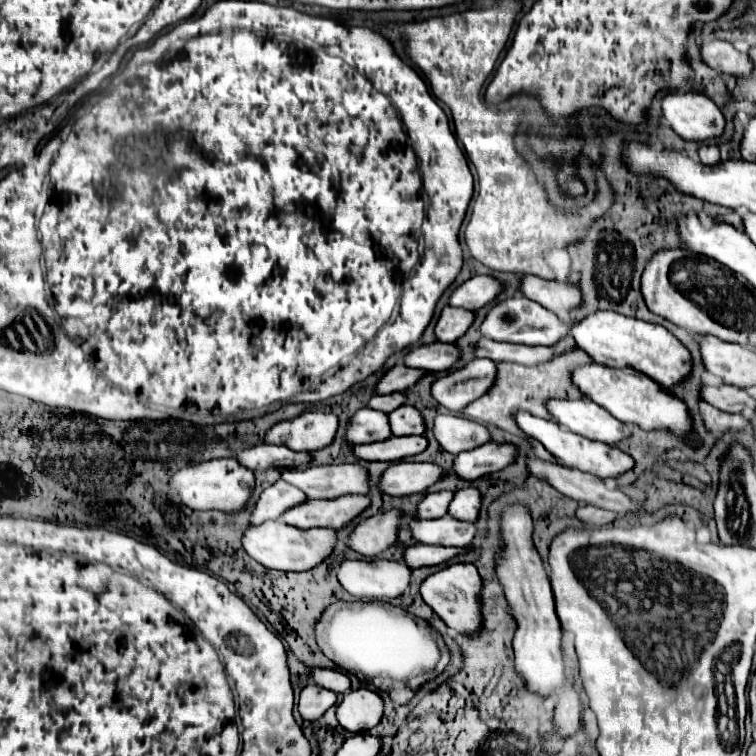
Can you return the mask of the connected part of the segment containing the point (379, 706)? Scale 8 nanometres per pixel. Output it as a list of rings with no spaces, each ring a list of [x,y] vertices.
[[[349,689],[337,705],[337,721],[351,733],[367,731],[379,723],[383,715],[383,699],[369,689]]]

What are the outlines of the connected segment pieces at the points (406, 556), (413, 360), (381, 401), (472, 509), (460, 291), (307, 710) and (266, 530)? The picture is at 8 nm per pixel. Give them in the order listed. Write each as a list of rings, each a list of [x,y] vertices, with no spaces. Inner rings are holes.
[[[415,543],[403,551],[403,561],[407,567],[417,569],[423,565],[439,565],[457,553],[463,553],[463,549],[457,547],[439,547],[439,545],[425,545],[425,543]]]
[[[429,343],[415,347],[403,357],[403,365],[411,369],[423,369],[423,371],[447,371],[457,361],[459,351],[455,345],[449,343]]]
[[[389,393],[389,395],[375,395],[369,399],[367,407],[391,413],[395,407],[401,407],[405,403],[405,397],[401,393]]]
[[[475,487],[459,489],[455,491],[449,503],[449,515],[459,521],[475,521],[479,515],[479,505],[481,505],[481,493]]]
[[[477,275],[473,279],[465,281],[463,285],[459,285],[457,289],[453,289],[447,303],[449,303],[449,307],[461,307],[467,311],[477,311],[479,307],[489,303],[499,291],[501,291],[501,287],[493,277]]]
[[[309,683],[299,695],[299,713],[305,721],[319,719],[337,701],[337,693]]]
[[[265,521],[259,527],[249,527],[243,533],[243,549],[249,557],[257,563],[265,565],[267,569],[277,571],[307,571],[321,563],[325,557],[331,555],[335,545],[335,531],[333,529],[297,529],[285,525],[283,521]]]

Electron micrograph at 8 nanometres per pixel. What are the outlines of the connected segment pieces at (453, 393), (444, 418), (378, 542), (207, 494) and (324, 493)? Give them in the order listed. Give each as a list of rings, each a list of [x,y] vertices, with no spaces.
[[[473,359],[465,367],[433,381],[431,397],[451,413],[459,413],[465,405],[483,395],[491,387],[493,379],[495,363],[489,359]]]
[[[451,413],[435,417],[433,435],[439,441],[439,445],[453,455],[475,449],[491,439],[485,425]]]
[[[399,511],[377,513],[363,519],[347,537],[347,547],[365,555],[375,557],[395,543],[399,529]]]
[[[211,459],[203,463],[191,463],[175,471],[169,479],[169,489],[173,495],[177,495],[179,503],[195,509],[195,511],[207,511],[207,509],[219,509],[219,511],[237,511],[243,509],[251,491],[255,485],[253,471],[241,467],[235,459]]]
[[[313,465],[307,469],[285,469],[281,475],[287,483],[299,487],[309,499],[333,499],[345,493],[367,493],[367,471],[357,465]]]

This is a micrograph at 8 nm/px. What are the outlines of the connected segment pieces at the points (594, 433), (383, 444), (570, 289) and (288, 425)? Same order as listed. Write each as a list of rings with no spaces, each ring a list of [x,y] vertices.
[[[587,397],[585,399],[547,399],[545,407],[559,425],[591,441],[617,445],[621,439],[629,437],[631,433],[625,423],[615,419],[609,411],[589,401]]]
[[[389,437],[367,445],[353,445],[351,455],[363,461],[399,461],[421,453],[427,447],[425,437]]]
[[[521,275],[519,291],[523,297],[541,303],[545,309],[571,309],[581,303],[577,287],[557,281],[547,281],[535,275]]]
[[[307,411],[295,419],[275,423],[265,435],[269,445],[285,445],[293,451],[317,451],[327,447],[337,431],[339,419],[333,413]]]

